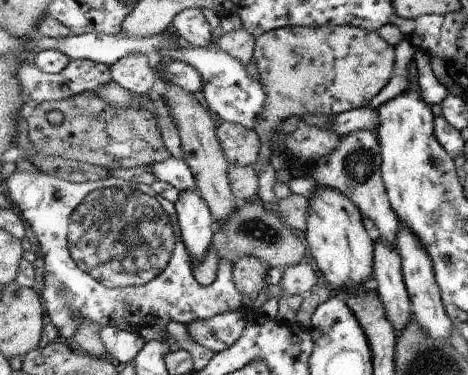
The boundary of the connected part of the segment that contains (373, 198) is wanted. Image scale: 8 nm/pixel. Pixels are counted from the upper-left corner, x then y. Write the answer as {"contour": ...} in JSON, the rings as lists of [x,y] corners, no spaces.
{"contour":[[[359,130],[342,136],[334,152],[320,157],[311,176],[321,186],[329,186],[344,193],[359,208],[363,218],[370,218],[376,224],[374,240],[384,240],[389,246],[395,247],[400,221],[390,206],[381,177],[380,163],[380,147],[375,131]]]}

